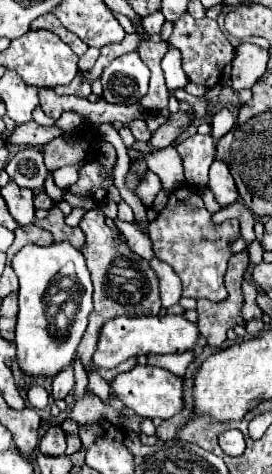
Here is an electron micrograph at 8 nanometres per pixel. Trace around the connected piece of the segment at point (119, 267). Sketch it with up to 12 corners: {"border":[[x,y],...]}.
{"border":[[101,209],[80,221],[94,311],[76,349],[92,361],[104,321],[156,315],[156,273],[108,227]]}

